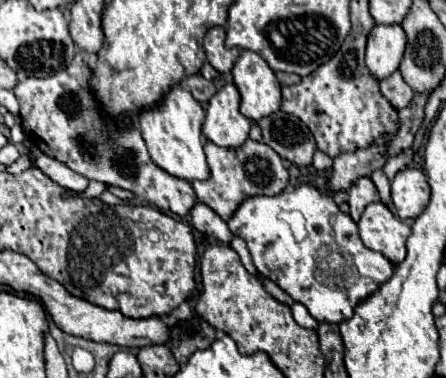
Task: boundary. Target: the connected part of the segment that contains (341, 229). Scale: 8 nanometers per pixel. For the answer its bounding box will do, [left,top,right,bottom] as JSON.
[228,184,394,324]

